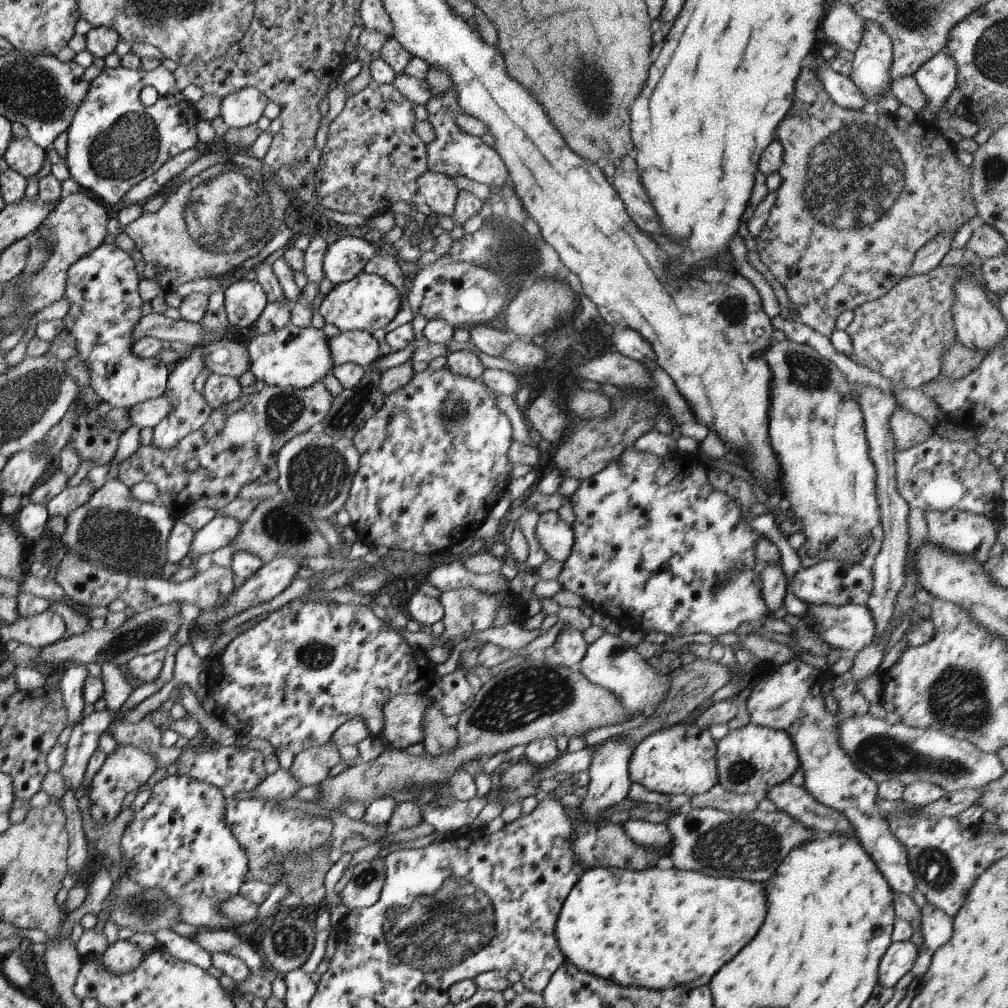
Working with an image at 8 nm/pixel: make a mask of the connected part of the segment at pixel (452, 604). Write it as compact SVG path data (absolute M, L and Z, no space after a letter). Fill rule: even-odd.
M479 588L448 589L440 590L438 601L443 609L441 622L443 625L443 638L454 638L454 636L465 636L467 632L479 632L493 627L495 610L499 606L500 598L493 596L491 592L479 591Z

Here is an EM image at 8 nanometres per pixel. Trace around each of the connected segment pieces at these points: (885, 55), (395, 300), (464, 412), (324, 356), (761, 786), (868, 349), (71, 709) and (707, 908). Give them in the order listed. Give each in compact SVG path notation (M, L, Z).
M864 20L865 32L851 60L849 78L869 104L875 104L889 86L892 44L883 28L873 20Z
M361 271L355 278L335 285L322 299L319 314L323 322L333 324L341 332L352 330L373 332L389 326L394 319L401 319L400 304L402 294L398 293L384 278Z
M442 367L439 370L430 371L424 369L422 372L413 374L411 380L403 385L403 388L393 390L391 394L382 398L379 410L368 418L363 426L353 435L352 443L358 454L358 467L351 479L347 500L343 508L349 515L349 525L357 534L357 541L369 546L372 550L377 546L385 546L388 549L413 551L415 554L433 556L441 553L457 550L463 540L475 537L478 528L485 522L495 502L501 498L510 480L511 464L507 462L507 450L511 440L511 421L504 413L499 411L493 393L489 392L479 379L467 378L451 374L448 369Z
M290 322L275 332L259 334L246 341L247 353L251 360L250 371L265 385L293 389L307 388L321 381L325 374L332 370L333 362L331 362L327 339L321 329L313 328L311 325L307 328L297 328Z
M748 723L729 730L727 736L715 744L717 783L735 794L763 792L787 781L799 767L798 756L790 736L783 730L763 728Z
M938 265L935 268L932 268L929 272L925 272L923 274L917 274L915 276L907 276L903 277L889 292L883 294L879 298L875 300L864 302L854 308L853 318L851 322L847 325L844 331L850 338L852 351L847 355L849 360L853 360L855 364L859 364L859 366L864 366L865 368L869 368L871 372L878 372L881 376L884 376L887 379L895 378L895 381L901 382L903 384L903 388L919 388L924 383L931 381L937 378L940 374L941 370L941 359L943 356L943 352L956 341L955 337L955 326L953 326L953 318L951 318L951 306L953 306L953 300L955 300L955 292L953 292L953 288L955 288L955 282L959 280L959 276L963 276L965 274L965 269L961 268L959 265L951 265L951 266L940 266Z
M84 665L67 666L59 678L59 690L62 695L63 710L67 717L67 725L77 724L82 718L83 692L82 686L87 676Z
M595 867L583 870L578 876L577 882L565 897L561 910L555 920L555 940L559 950L563 952L564 962L569 962L571 966L579 968L581 972L587 972L603 980L611 980L613 984L619 986L633 986L633 988L651 988L651 990L663 990L665 988L675 988L677 986L702 987L708 984L715 972L731 960L743 944L747 944L757 928L763 922L765 914L765 896L763 896L763 886L755 882L745 882L743 878L713 877L701 874L701 872L683 872L675 867L667 870L661 868L645 868L639 871L629 869L621 870L615 867Z

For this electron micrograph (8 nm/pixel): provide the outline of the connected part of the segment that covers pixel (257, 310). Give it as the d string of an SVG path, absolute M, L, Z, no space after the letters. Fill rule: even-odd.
M240 279L226 285L224 309L228 324L233 328L247 328L259 318L268 303L265 292L255 280Z

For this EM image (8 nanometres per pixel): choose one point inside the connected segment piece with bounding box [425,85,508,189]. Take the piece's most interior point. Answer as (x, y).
(453, 153)

